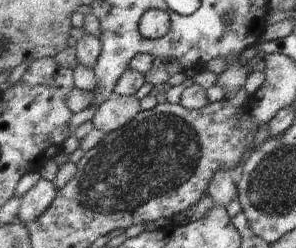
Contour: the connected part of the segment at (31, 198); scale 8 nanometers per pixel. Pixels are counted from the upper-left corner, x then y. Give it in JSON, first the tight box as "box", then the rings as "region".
{"box":[16,179,58,225],"region":[[[41,179],[22,199],[16,219],[26,225],[34,223],[58,195],[54,181]]]}

